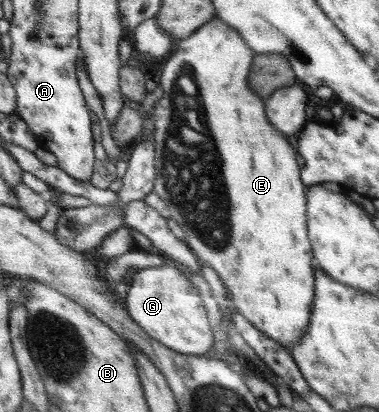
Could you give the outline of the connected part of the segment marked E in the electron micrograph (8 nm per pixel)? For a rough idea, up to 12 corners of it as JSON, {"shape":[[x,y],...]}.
{"shape":[[217,16],[164,61],[153,191],[233,310],[315,301],[296,151]]}

